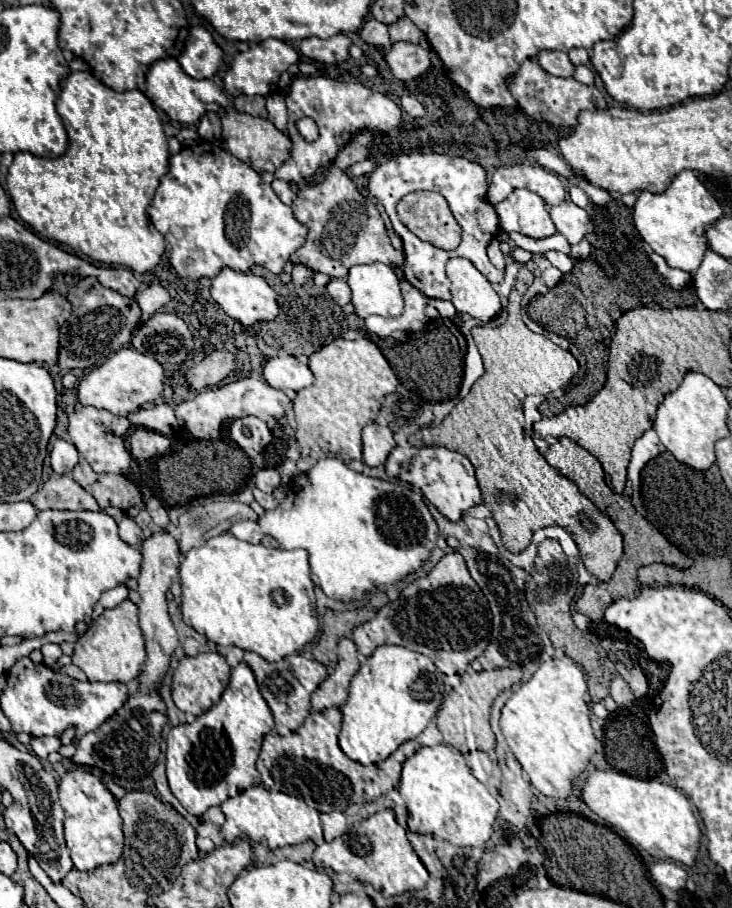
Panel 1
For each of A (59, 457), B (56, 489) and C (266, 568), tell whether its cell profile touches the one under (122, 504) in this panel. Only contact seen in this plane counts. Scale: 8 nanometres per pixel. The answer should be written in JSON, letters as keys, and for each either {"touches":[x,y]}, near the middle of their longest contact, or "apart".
{"A":{"touches":[75,466]},"B":{"touches":[86,491]},"C":"apart"}

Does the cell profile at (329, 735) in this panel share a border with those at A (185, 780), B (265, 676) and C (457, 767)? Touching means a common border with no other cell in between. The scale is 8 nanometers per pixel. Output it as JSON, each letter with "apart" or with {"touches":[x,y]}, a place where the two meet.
{"A":{"touches":[258,755]},"B":{"touches":[293,731]},"C":{"touches":[405,760]}}

